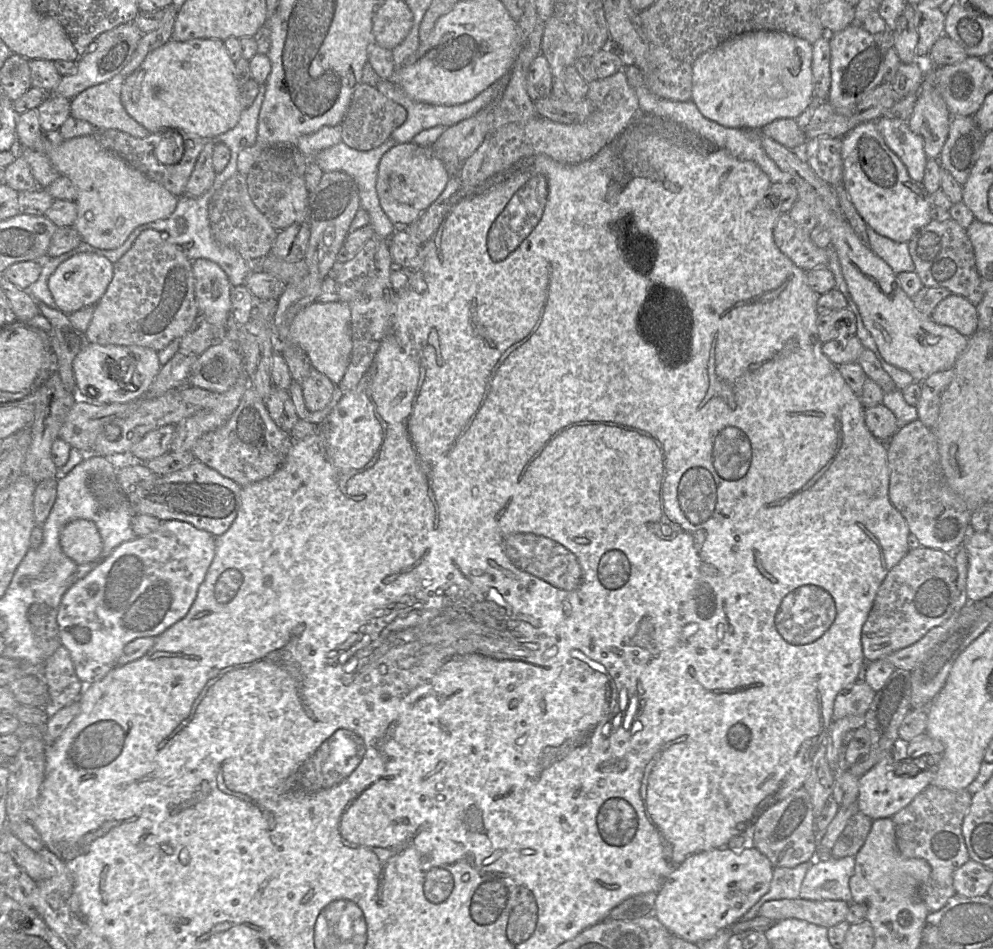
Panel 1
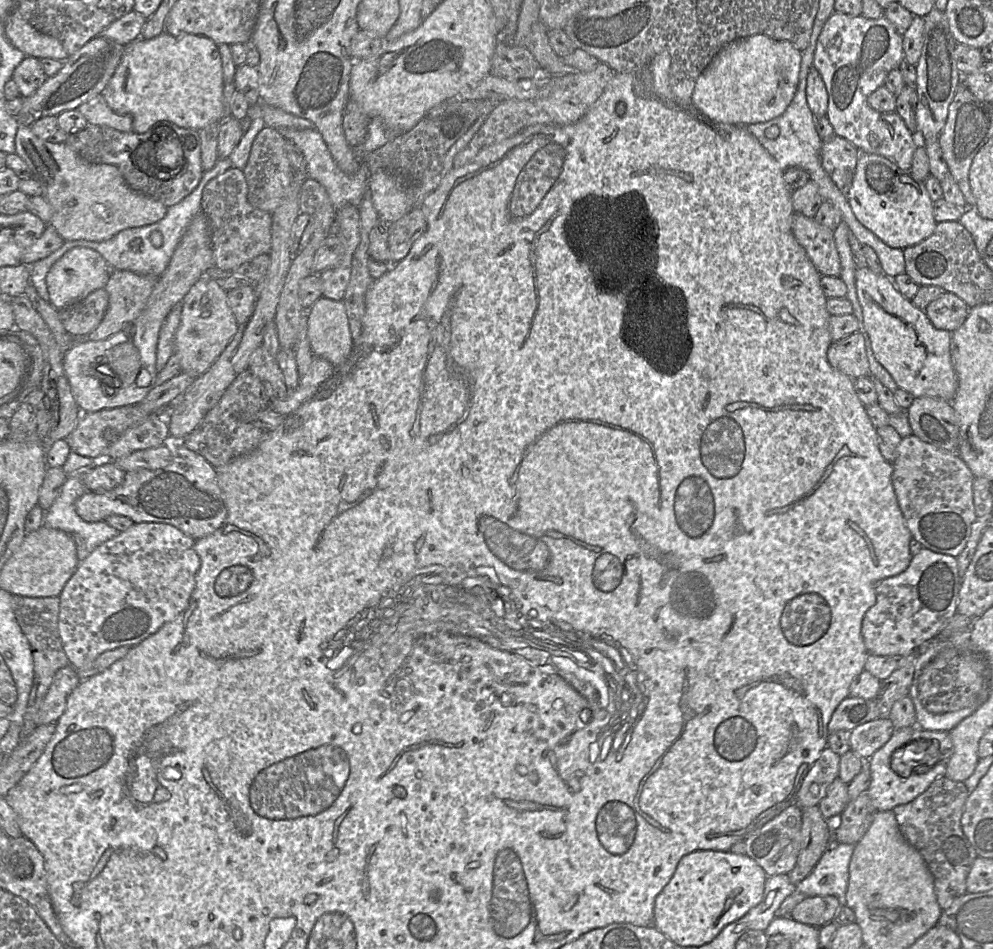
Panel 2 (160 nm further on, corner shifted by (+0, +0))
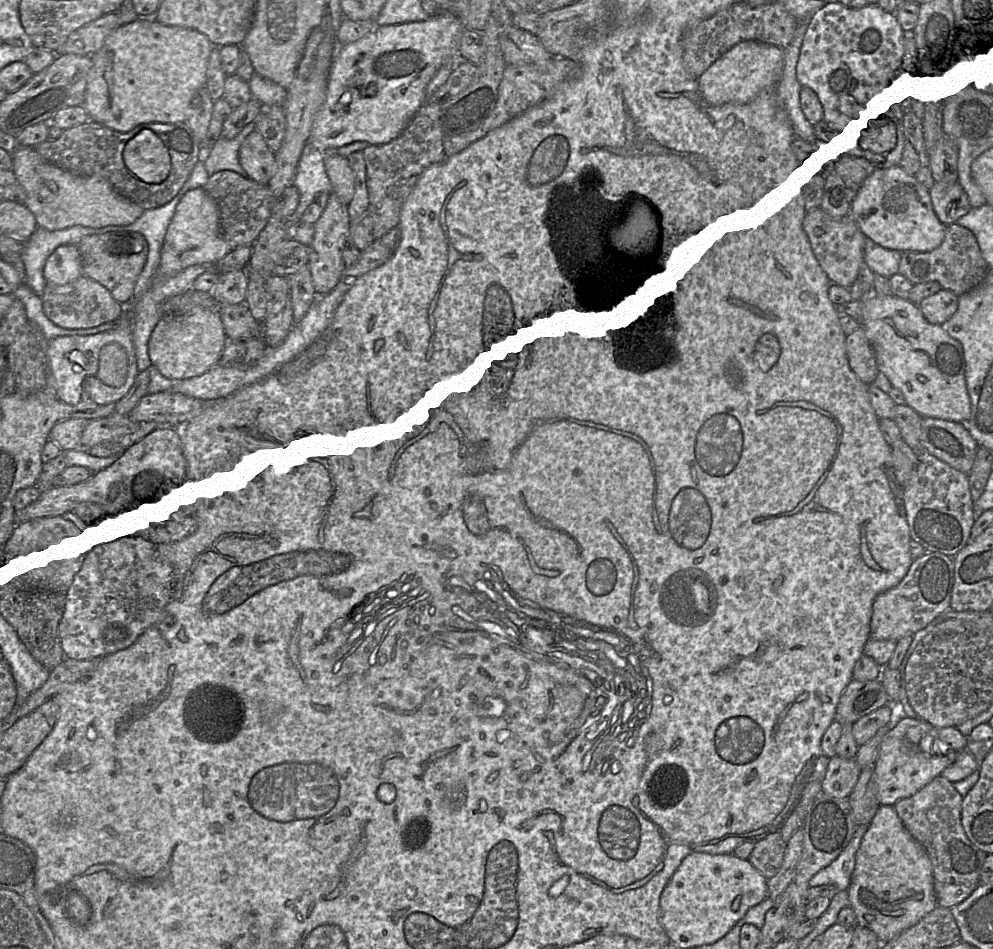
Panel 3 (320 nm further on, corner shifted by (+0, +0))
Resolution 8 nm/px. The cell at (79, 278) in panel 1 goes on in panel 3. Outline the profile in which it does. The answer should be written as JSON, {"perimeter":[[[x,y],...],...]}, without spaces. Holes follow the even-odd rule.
{"perimeter":[[[76,245],[58,247],[44,266],[44,278],[50,284],[66,285],[82,275],[82,258]]]}

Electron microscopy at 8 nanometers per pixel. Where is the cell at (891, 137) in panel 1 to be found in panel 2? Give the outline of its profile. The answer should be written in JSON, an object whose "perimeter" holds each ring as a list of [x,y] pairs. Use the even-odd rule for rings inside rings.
{"perimeter":[[[834,11],[817,39],[813,66],[820,73],[828,93],[826,116],[834,134],[850,141],[860,152],[881,155],[895,163],[901,170],[908,171],[911,169],[914,151],[919,145],[918,136],[907,128],[896,111],[878,112],[870,107],[867,101],[870,94],[884,86],[889,72],[899,68],[903,59],[903,33],[884,15],[878,19],[868,19],[863,15],[854,17]]]}

